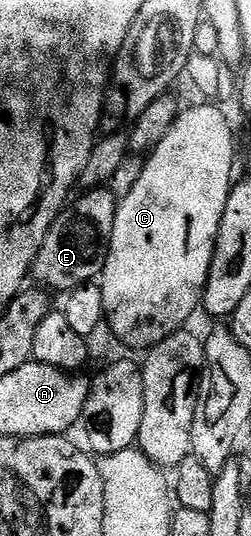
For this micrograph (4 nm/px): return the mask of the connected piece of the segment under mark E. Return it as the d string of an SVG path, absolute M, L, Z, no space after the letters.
M106 186L91 188L81 194L78 201L75 199L56 218L48 230L48 238L44 238L44 246L40 246L40 254L34 259L32 280L43 289L55 288L61 294L69 294L84 284L97 281L104 270L119 200Z

